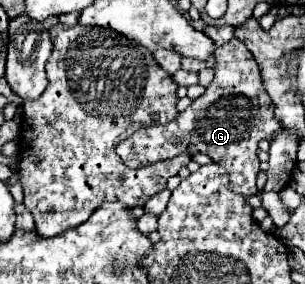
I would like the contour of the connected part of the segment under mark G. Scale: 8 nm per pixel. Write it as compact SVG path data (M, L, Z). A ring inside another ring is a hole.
M238 39L228 41L214 53L214 81L202 97L178 115L168 125L138 129L132 137L118 145L118 155L126 167L138 169L156 161L172 159L180 153L206 153L214 163L226 167L230 173L230 185L234 193L256 195L256 175L260 161L256 157L258 141L272 139L282 125L274 115L274 103L266 89L262 89L262 77L258 63L246 45Z

